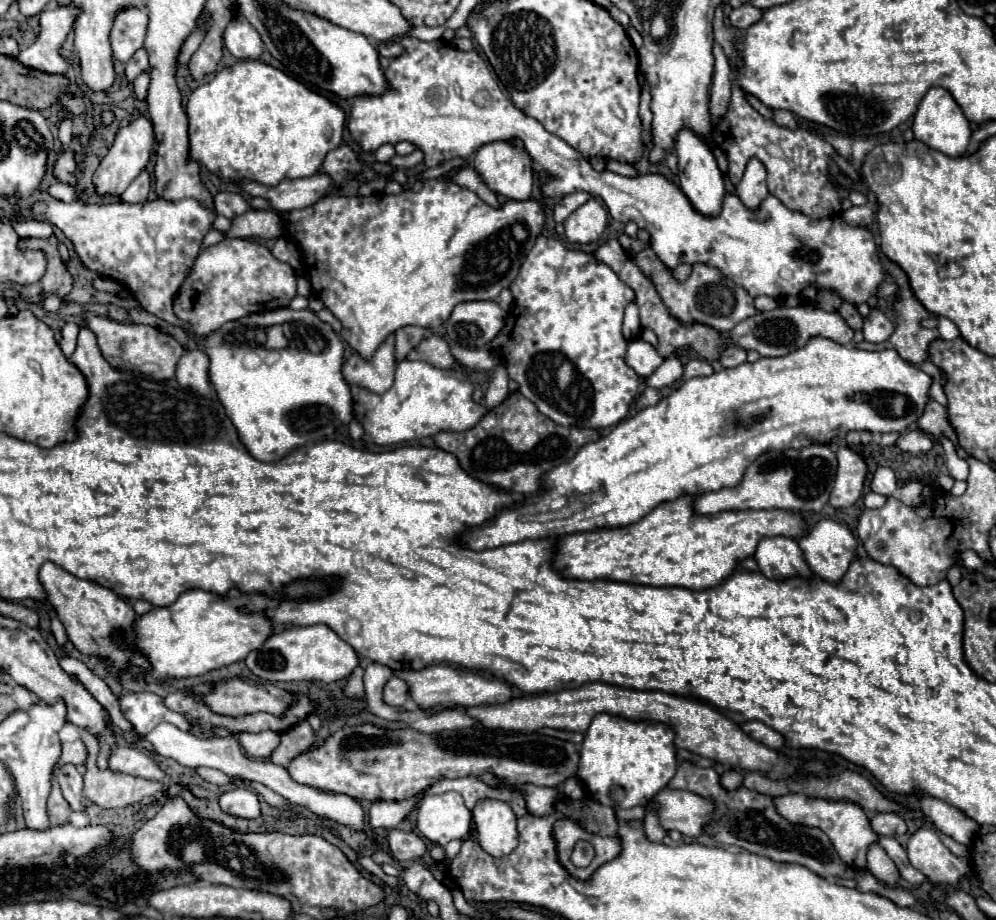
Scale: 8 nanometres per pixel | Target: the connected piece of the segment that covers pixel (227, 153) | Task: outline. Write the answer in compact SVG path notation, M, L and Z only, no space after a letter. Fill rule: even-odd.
M238 61L234 63L232 67L224 67L222 71L218 71L214 75L214 79L206 81L204 85L200 85L190 97L188 97L188 103L186 103L186 117L188 117L188 155L192 161L204 165L210 173L214 173L218 179L226 181L226 183L240 183L242 179L248 179L248 181L256 181L264 187L276 187L276 183L280 183L282 179L298 179L298 177L310 177L314 173L318 173L318 169L322 167L324 163L324 157L328 151L336 149L342 141L342 133L344 133L344 121L346 121L346 115L340 107L336 107L334 103L330 103L326 97L306 89L302 83L298 83L296 79L288 77L286 73L262 63L262 61Z

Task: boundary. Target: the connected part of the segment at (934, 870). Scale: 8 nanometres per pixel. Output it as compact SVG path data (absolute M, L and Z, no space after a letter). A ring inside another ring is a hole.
M920 827L912 833L906 843L906 851L910 865L922 871L932 883L956 885L970 871L970 863L950 853L938 833L930 827Z

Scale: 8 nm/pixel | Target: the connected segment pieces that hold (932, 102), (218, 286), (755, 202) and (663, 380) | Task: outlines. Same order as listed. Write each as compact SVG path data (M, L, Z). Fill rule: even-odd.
M932 87L924 99L918 105L918 111L914 115L912 131L916 141L922 141L924 145L948 155L948 157L960 157L964 155L968 143L970 143L970 123L964 117L958 103L952 99L952 95L942 87Z
M222 239L218 245L208 247L198 255L192 275L182 283L174 301L174 313L192 323L192 333L206 337L228 321L258 311L288 307L294 297L294 269L288 263L278 261L266 245L252 239Z
M750 159L750 163L746 165L744 177L736 187L736 195L740 197L744 207L748 207L750 211L758 211L760 203L768 197L766 169L758 159Z
M670 355L664 359L664 363L646 379L648 387L664 387L664 385L672 385L674 381L678 381L682 377L682 365L678 361L676 355Z

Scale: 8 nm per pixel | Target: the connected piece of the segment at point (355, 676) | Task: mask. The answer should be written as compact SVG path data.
M358 667L356 671L352 671L348 685L346 685L346 695L348 697L356 697L362 699L364 697L364 687L362 687L362 667Z

